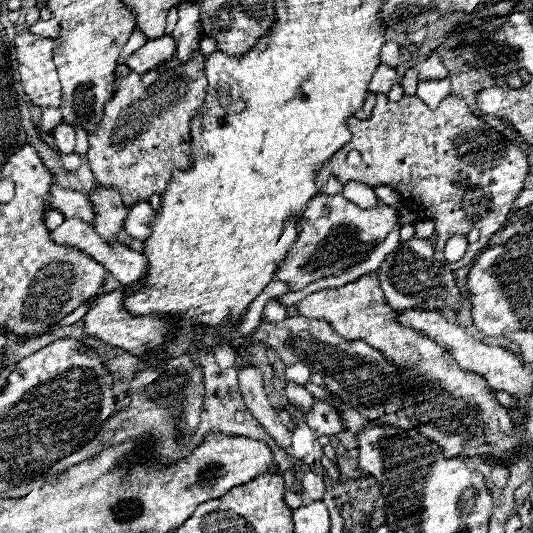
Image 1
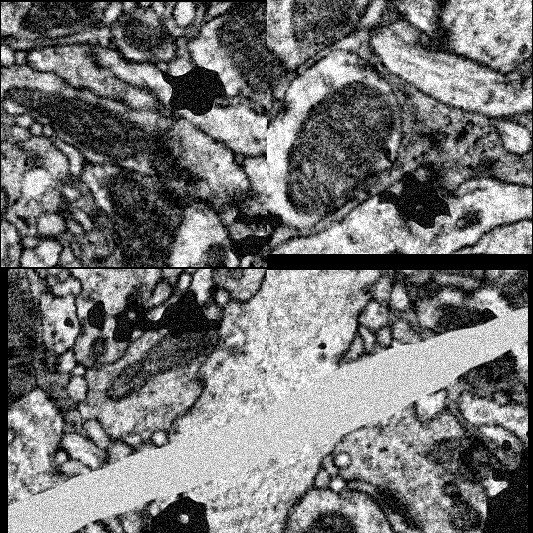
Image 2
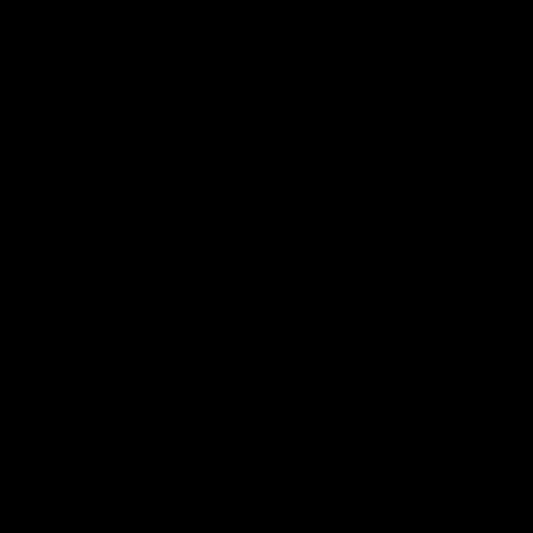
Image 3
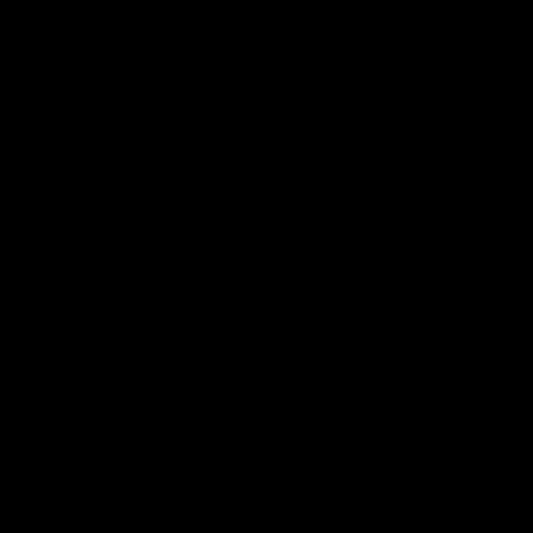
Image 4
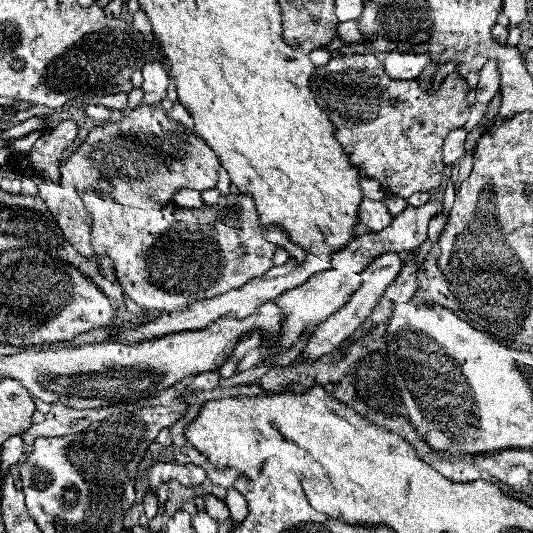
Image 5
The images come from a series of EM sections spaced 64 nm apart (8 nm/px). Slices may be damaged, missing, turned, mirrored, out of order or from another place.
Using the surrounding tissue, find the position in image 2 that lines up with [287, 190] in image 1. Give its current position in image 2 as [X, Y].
[289, 471]

